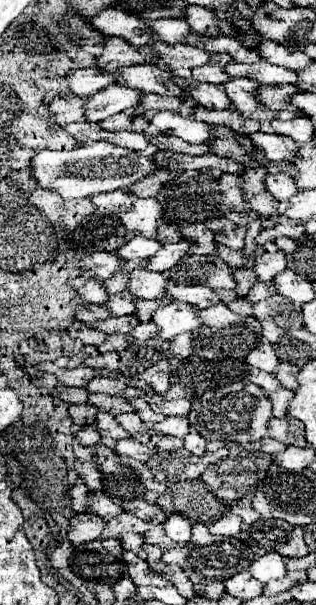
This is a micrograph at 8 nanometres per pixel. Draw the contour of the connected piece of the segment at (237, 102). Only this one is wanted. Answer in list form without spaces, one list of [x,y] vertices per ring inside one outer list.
[[[233,77],[231,81],[223,83],[221,87],[225,89],[227,97],[231,99],[233,109],[237,109],[237,111],[241,111],[241,113],[249,113],[249,111],[255,111],[255,109],[265,109],[265,105],[261,105],[261,103],[253,97],[253,93],[255,93],[255,89],[259,87],[259,83],[249,81],[249,79],[245,79],[245,77]]]

